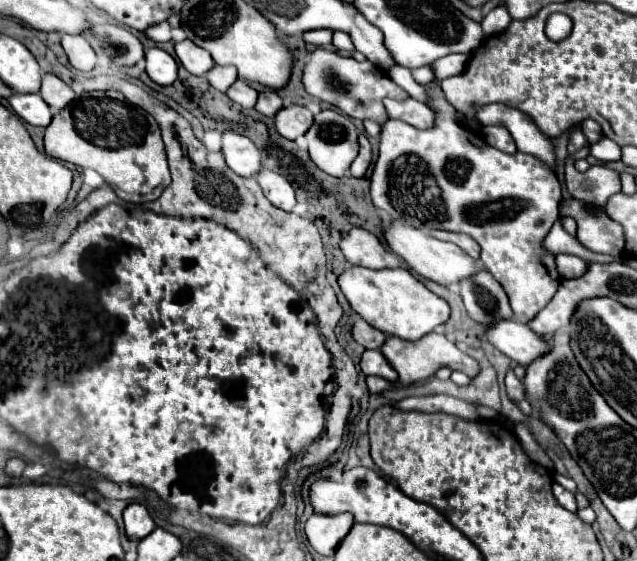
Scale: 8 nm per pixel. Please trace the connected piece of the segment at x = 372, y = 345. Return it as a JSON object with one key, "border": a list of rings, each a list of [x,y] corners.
{"border":[[[358,319],[352,327],[352,337],[366,349],[380,349],[386,341],[386,335],[374,327],[370,327],[364,319]]]}

